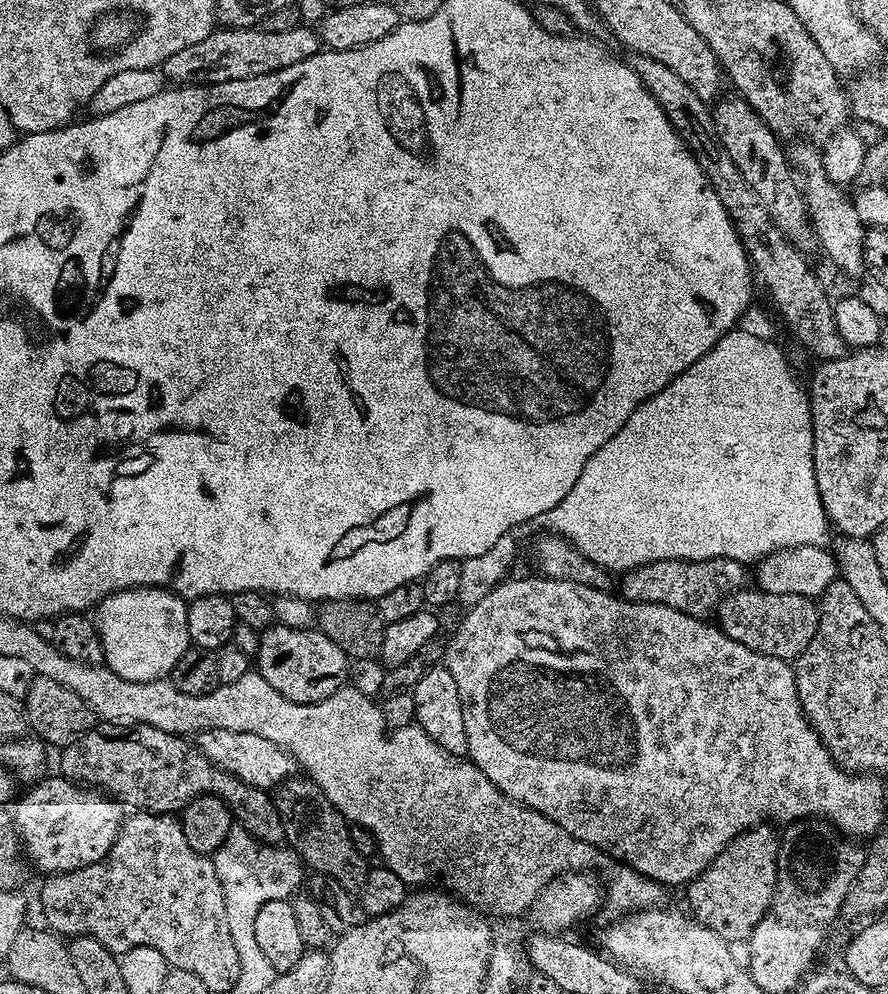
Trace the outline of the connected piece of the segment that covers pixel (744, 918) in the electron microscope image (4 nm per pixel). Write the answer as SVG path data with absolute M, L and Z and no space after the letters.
M753 830L744 833L732 841L716 861L700 875L694 883L687 885L688 904L691 915L700 921L700 925L709 928L718 938L728 944L739 940L747 941L755 928L762 922L773 903L774 881L777 879L777 837L772 837L768 830Z

